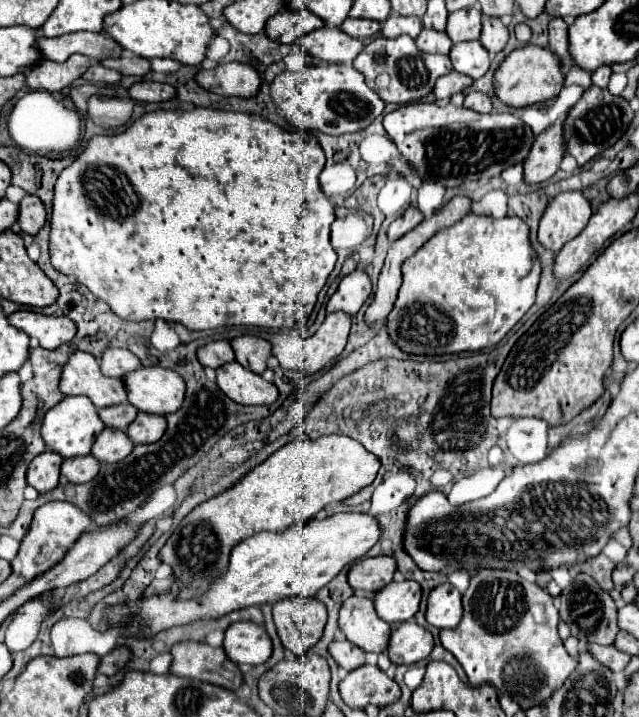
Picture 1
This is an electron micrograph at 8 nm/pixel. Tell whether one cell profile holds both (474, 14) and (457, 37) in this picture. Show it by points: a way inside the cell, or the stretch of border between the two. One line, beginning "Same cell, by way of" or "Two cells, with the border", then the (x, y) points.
Same cell, by way of (468, 24)

